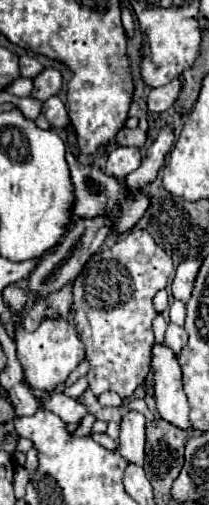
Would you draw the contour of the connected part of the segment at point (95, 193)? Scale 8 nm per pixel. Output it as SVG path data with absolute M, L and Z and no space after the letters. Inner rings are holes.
M67 156L69 172L71 172L71 184L73 184L73 196L75 202L71 206L71 226L79 218L107 218L111 222L113 234L123 234L131 230L149 208L151 196L143 190L131 190L125 180L105 174L99 166L83 166L75 156Z

